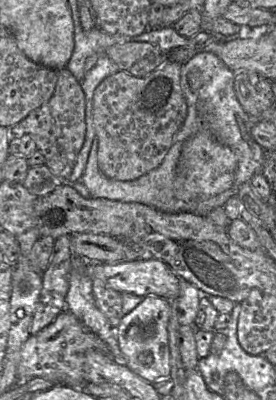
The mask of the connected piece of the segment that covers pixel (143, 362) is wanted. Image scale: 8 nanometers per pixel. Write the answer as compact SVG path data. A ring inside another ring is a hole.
M155 295L145 296L134 310L122 317L117 327L118 346L125 365L149 383L170 375L168 322L172 302Z

